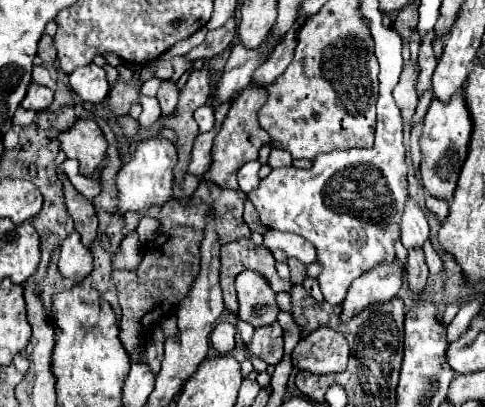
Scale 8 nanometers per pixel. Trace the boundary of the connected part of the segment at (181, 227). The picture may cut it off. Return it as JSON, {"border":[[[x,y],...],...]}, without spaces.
{"border":[[[202,182],[196,192],[188,198],[186,204],[180,200],[168,200],[162,206],[162,212],[158,216],[160,230],[158,238],[152,242],[152,246],[158,246],[162,256],[170,262],[154,262],[152,256],[144,256],[142,264],[136,272],[122,272],[114,270],[112,282],[118,290],[118,300],[122,306],[122,322],[120,322],[120,340],[128,352],[134,352],[136,346],[140,346],[140,338],[145,336],[150,326],[157,322],[158,316],[168,314],[176,304],[188,294],[190,284],[198,276],[200,270],[200,240],[202,240],[202,216],[214,208],[216,216],[216,232],[220,236],[220,242],[230,242],[238,238],[248,238],[250,228],[242,218],[242,208],[246,202],[246,194],[242,190],[224,190],[220,186],[210,188],[210,184]]]}

